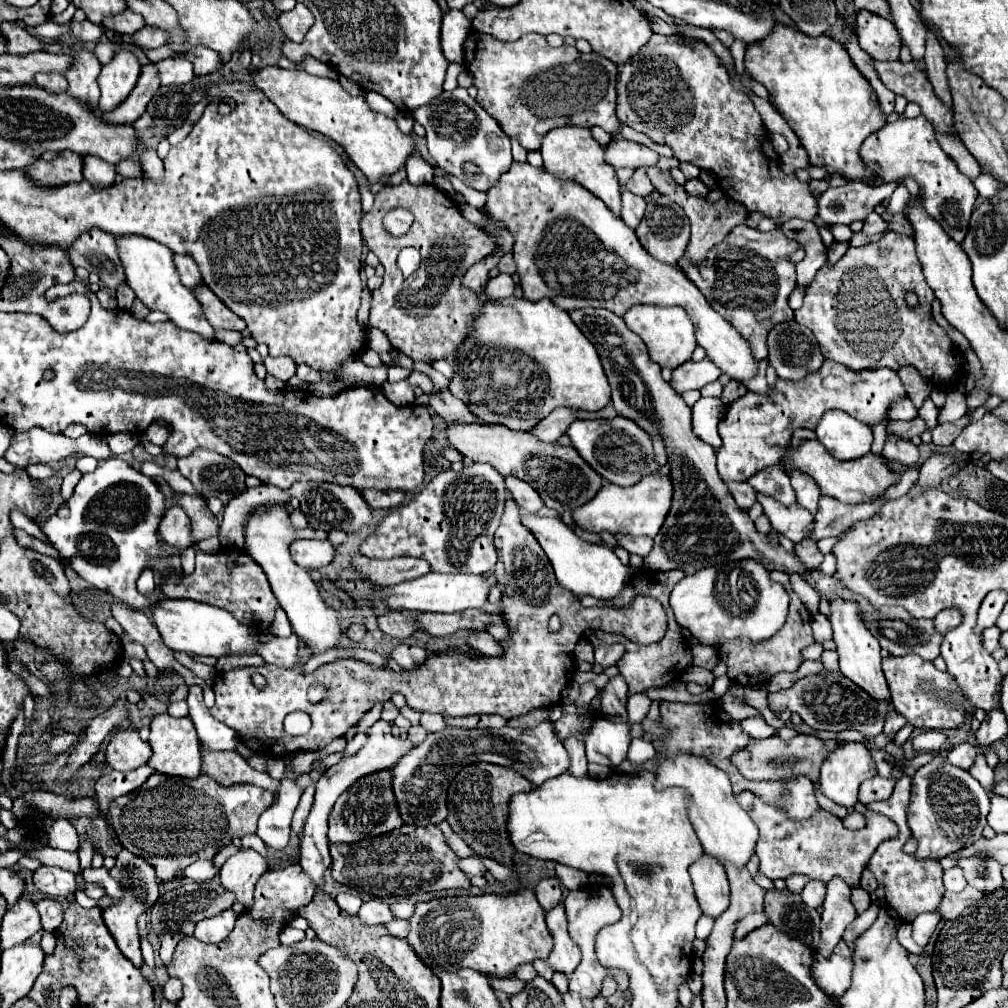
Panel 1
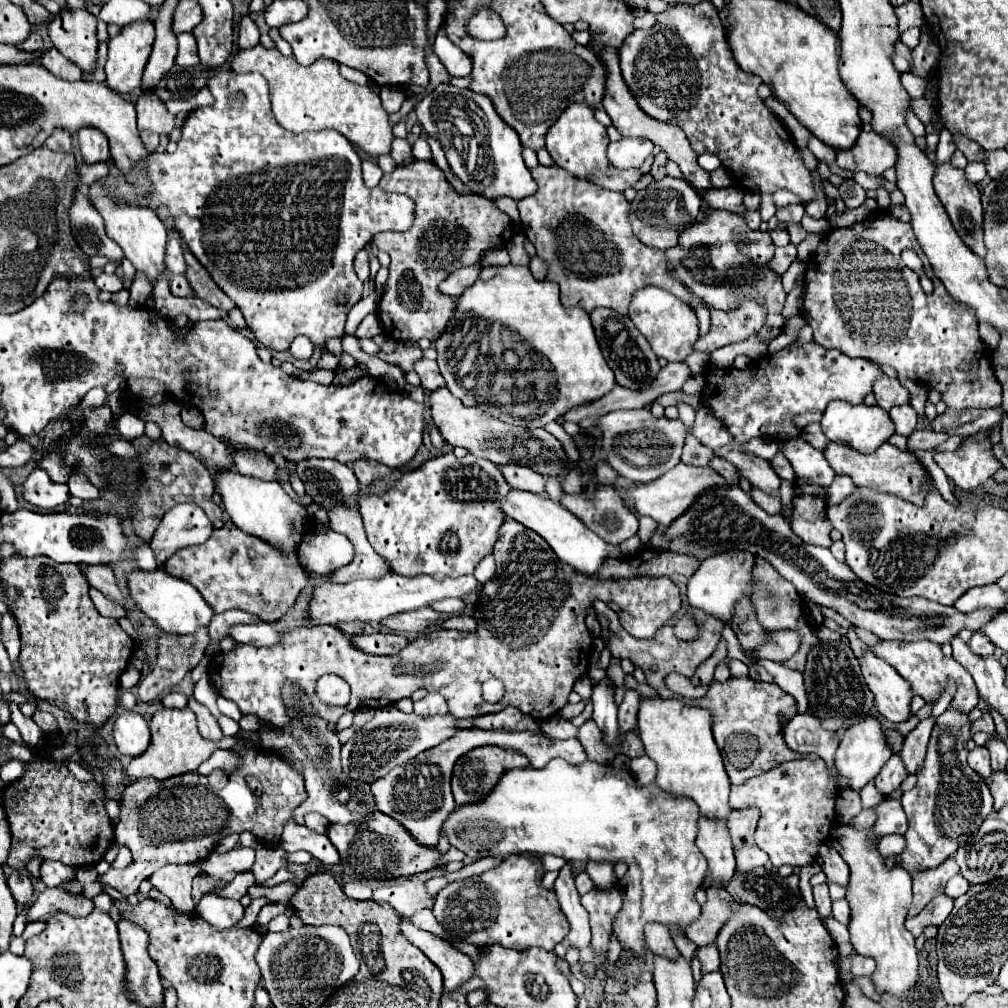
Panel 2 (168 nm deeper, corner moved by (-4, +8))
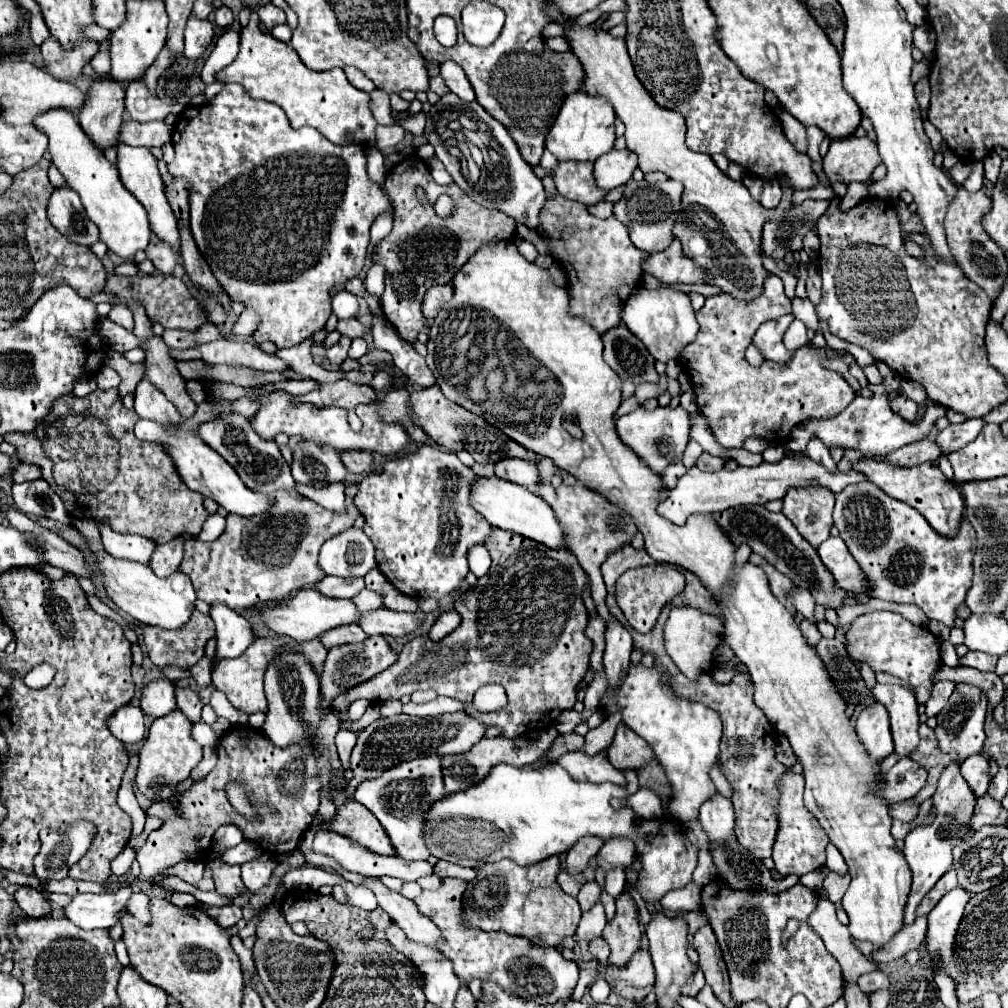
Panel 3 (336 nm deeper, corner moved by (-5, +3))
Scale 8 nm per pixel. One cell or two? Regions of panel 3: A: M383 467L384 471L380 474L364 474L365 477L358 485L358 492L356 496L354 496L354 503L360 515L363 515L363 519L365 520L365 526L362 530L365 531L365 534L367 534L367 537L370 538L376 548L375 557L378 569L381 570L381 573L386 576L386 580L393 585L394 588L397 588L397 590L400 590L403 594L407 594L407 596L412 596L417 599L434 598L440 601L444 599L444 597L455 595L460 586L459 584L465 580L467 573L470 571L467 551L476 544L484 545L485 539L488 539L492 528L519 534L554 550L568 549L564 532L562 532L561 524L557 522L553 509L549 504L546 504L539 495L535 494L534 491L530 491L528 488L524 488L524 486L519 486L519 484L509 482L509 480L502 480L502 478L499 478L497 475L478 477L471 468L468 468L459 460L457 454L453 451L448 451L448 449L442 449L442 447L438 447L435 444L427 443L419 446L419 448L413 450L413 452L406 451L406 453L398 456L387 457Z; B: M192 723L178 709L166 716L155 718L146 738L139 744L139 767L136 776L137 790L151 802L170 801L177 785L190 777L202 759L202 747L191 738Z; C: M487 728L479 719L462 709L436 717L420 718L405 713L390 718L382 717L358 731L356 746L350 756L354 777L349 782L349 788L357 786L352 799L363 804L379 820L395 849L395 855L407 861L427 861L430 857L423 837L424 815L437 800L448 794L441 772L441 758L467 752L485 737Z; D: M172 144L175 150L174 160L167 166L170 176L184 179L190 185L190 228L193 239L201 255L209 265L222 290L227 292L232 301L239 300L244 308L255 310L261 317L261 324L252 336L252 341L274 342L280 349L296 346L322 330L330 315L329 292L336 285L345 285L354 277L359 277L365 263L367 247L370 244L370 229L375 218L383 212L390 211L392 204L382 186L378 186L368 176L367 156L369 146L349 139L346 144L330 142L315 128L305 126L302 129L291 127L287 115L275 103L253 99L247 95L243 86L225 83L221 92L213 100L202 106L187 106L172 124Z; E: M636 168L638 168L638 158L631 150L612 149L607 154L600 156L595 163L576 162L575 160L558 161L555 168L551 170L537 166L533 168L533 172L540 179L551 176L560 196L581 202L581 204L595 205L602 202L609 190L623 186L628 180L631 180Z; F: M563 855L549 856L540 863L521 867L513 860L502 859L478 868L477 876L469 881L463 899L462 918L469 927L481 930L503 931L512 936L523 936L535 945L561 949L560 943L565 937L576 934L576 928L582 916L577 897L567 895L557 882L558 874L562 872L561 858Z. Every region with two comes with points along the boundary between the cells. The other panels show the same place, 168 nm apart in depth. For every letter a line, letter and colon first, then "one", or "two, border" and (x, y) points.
A: two, border (479, 477), (471, 485), (469, 503), (492, 527)
B: one
C: two, border (441, 756), (420, 755), (400, 761), (377, 776), (363, 779), (357, 786)
D: one
E: two, border (594, 163), (592, 172), (594, 183), (607, 191)
F: one

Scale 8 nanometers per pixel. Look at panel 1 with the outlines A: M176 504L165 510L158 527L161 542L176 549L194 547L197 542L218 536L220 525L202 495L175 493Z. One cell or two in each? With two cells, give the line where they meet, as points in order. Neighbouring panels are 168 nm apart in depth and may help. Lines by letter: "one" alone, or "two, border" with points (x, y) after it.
A: two, border (175, 505), (177, 504), (189, 518), (191, 535), (196, 542)

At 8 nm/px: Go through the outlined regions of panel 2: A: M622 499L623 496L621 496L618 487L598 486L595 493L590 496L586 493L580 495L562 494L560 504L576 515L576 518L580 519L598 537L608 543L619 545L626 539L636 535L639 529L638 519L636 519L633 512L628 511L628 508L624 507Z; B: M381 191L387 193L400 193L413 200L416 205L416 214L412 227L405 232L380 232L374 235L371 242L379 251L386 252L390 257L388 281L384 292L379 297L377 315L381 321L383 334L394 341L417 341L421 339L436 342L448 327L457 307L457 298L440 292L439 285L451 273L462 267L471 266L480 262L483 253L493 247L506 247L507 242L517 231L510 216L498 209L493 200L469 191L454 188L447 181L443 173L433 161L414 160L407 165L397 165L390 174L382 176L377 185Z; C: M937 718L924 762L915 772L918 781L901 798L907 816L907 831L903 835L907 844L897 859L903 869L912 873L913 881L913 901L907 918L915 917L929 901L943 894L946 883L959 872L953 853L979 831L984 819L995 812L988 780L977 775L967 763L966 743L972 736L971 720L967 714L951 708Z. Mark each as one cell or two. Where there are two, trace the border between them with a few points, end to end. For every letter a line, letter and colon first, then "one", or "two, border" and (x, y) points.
A: one
B: one
C: two, border (952, 856), (944, 859), (937, 866), (919, 869), (912, 873)

